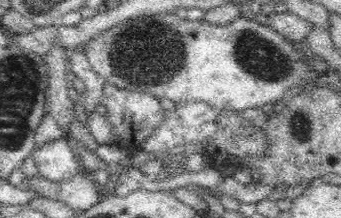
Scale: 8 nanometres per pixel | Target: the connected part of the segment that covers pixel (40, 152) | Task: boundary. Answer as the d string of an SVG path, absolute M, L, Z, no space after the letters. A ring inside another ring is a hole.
M68 136L35 146L30 156L35 161L38 173L53 182L65 182L83 171Z

